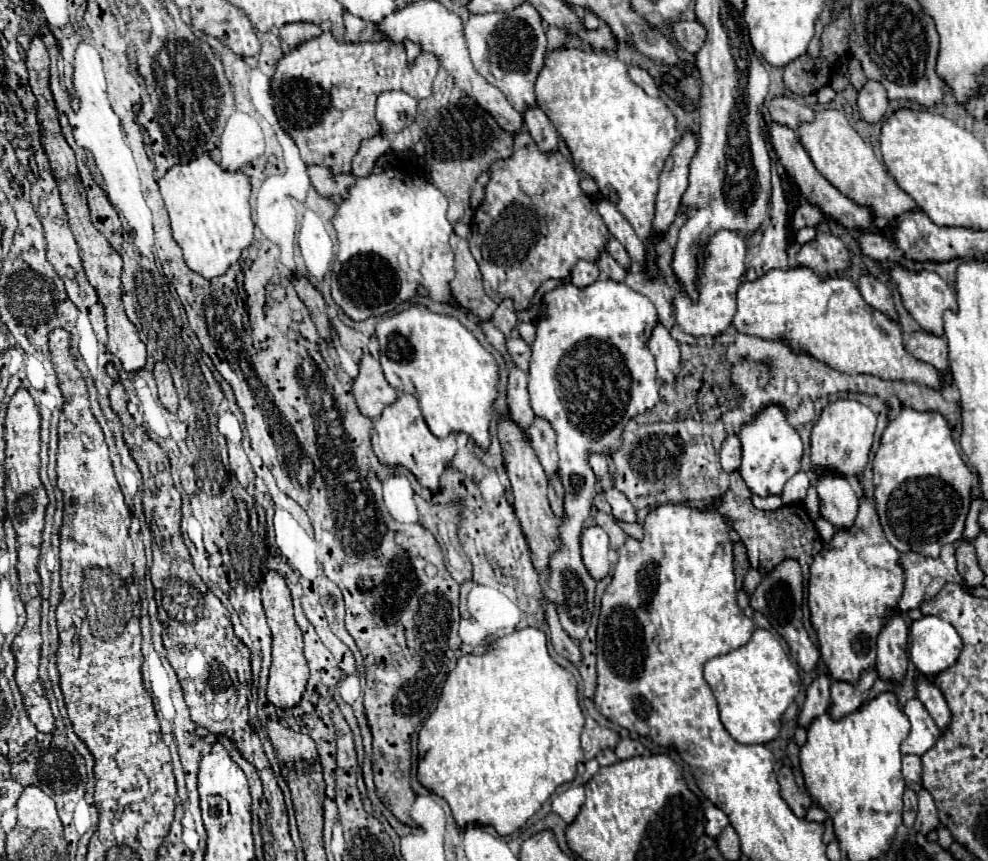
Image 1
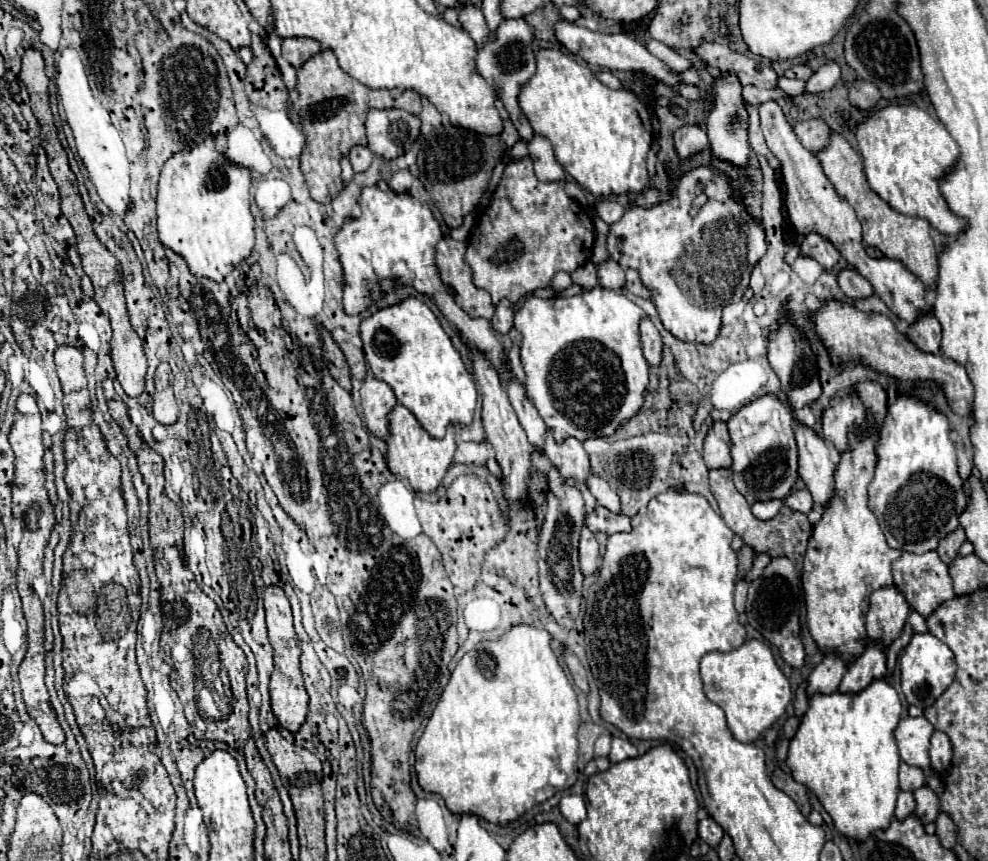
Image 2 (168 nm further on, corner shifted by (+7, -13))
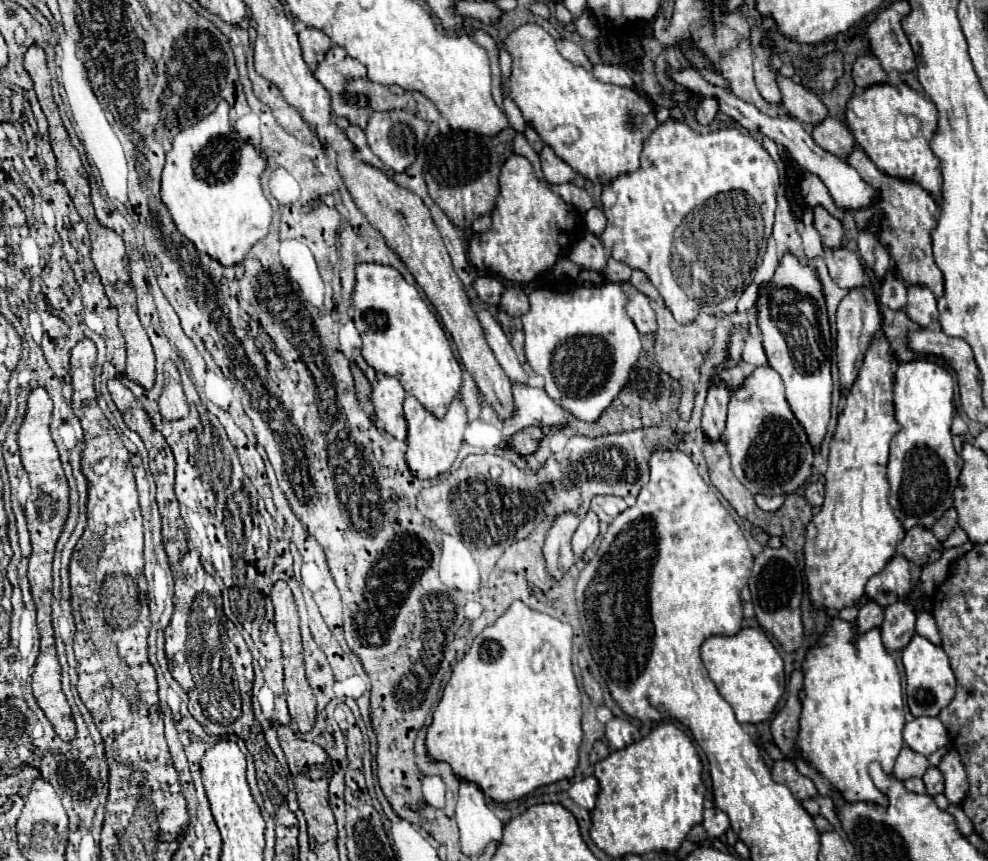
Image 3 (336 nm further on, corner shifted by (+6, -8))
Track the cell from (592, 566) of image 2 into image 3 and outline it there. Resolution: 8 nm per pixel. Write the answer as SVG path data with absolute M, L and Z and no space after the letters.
M589 510L573 534L573 552L577 554L577 558L585 554L585 550L597 540L597 536L599 536L599 520L595 512Z

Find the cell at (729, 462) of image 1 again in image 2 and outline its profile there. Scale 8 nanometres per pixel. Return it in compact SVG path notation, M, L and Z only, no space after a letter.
M716 421L706 437L704 437L704 449L702 449L704 461L708 469L720 469L720 467L730 467L730 437L724 421Z

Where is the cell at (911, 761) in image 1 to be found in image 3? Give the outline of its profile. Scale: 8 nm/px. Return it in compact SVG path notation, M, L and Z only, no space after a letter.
M907 746L899 752L897 762L895 762L895 778L897 780L909 780L909 778L921 778L925 770L929 768L929 762L925 756L915 754L913 750L907 750Z

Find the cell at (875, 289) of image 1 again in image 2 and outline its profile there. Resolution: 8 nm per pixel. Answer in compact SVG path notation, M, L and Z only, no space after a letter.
M842 269L838 273L838 285L840 285L842 293L850 299L866 299L874 293L870 283L866 279L862 279L862 275L858 275L858 271L854 271L854 269Z

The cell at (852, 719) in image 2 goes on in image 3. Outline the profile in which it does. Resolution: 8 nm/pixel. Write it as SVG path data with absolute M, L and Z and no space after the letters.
M835 618L803 660L805 700L797 750L811 768L831 782L845 802L887 806L887 796L873 784L867 766L877 760L885 774L893 774L895 760L903 748L901 676L893 656L881 642L879 628L869 630L855 642L851 640L853 632L853 624Z

